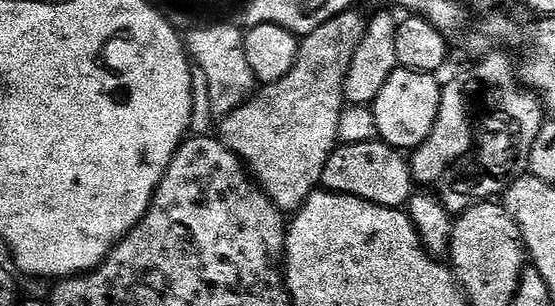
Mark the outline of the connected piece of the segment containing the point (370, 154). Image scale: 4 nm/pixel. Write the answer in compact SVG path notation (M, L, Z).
M382 139L352 145L340 144L329 155L329 163L325 163L321 185L328 193L365 199L390 209L403 209L413 192L411 166L410 160L400 150Z

